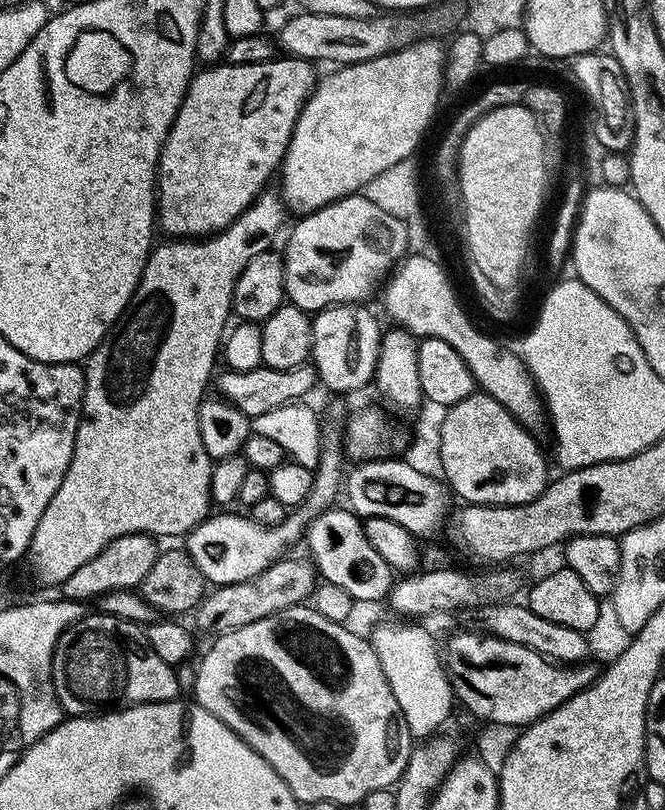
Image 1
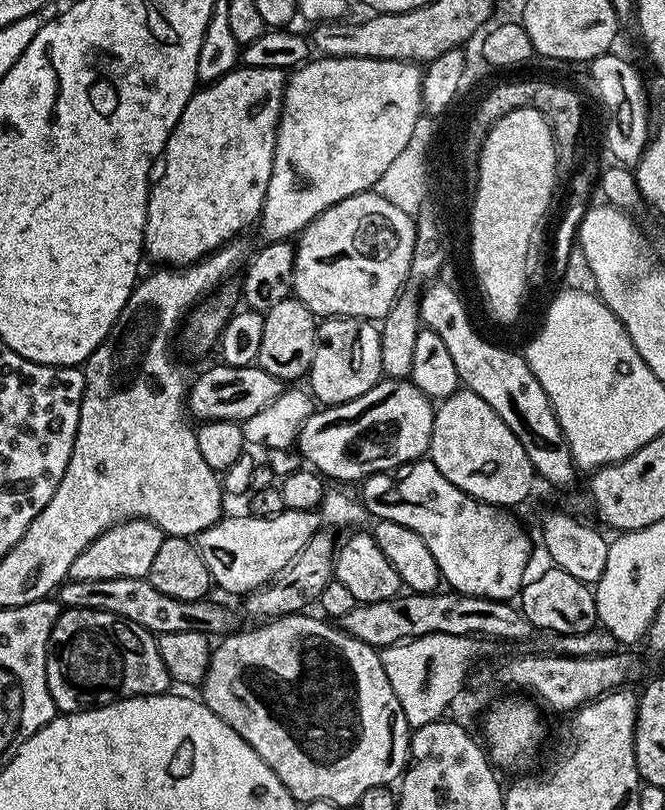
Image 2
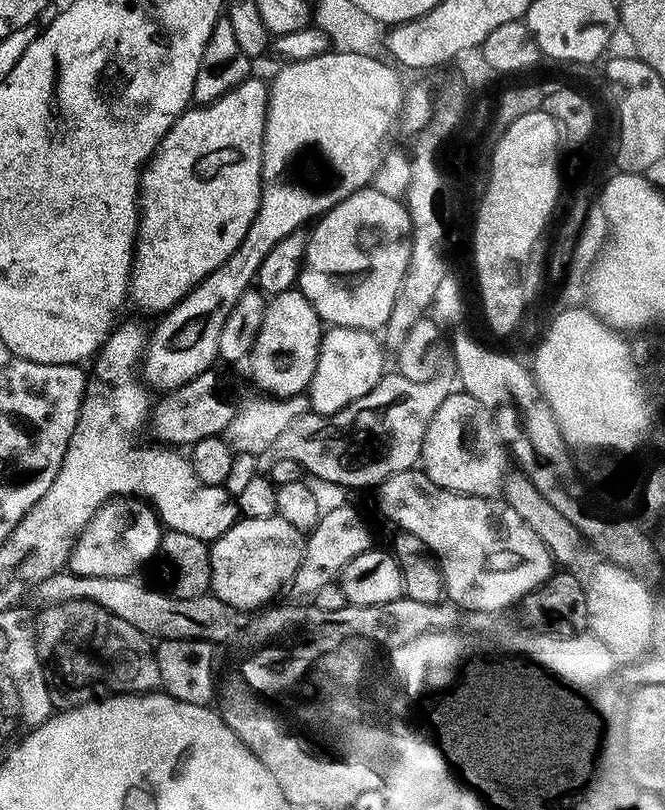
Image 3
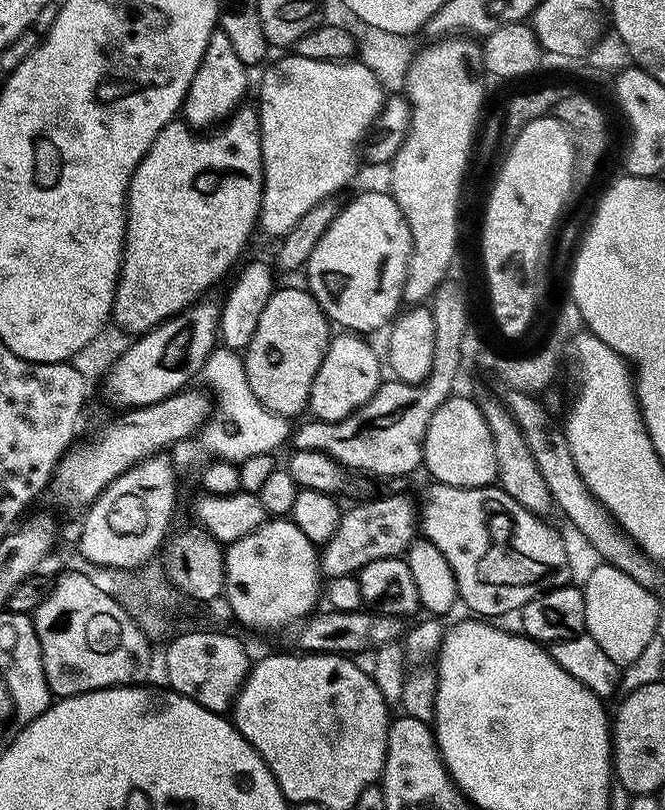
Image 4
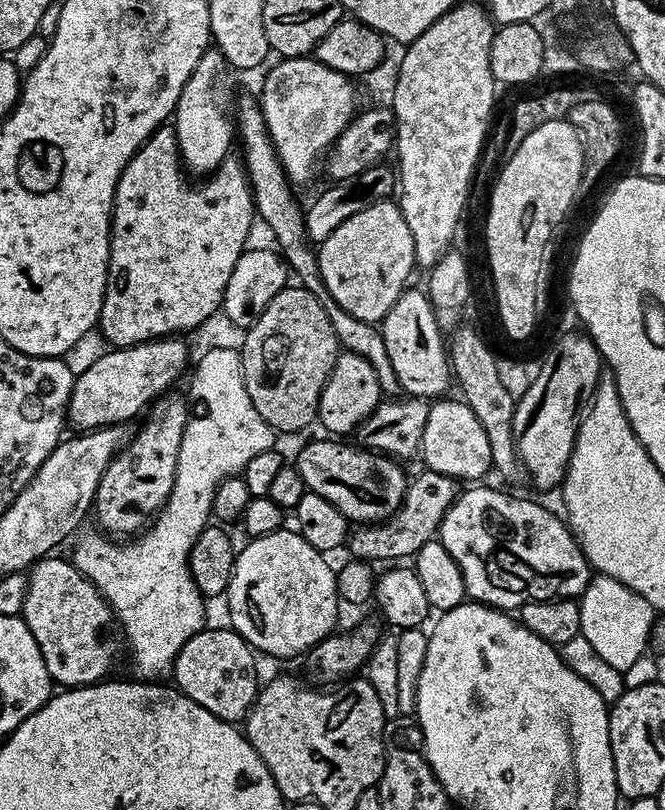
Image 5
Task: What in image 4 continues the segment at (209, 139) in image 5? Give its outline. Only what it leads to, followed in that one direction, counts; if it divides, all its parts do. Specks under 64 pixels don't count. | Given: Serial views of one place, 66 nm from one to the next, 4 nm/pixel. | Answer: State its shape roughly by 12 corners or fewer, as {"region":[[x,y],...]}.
{"region":[[219,30],[186,90],[183,119],[208,130],[241,107],[248,72]]}

